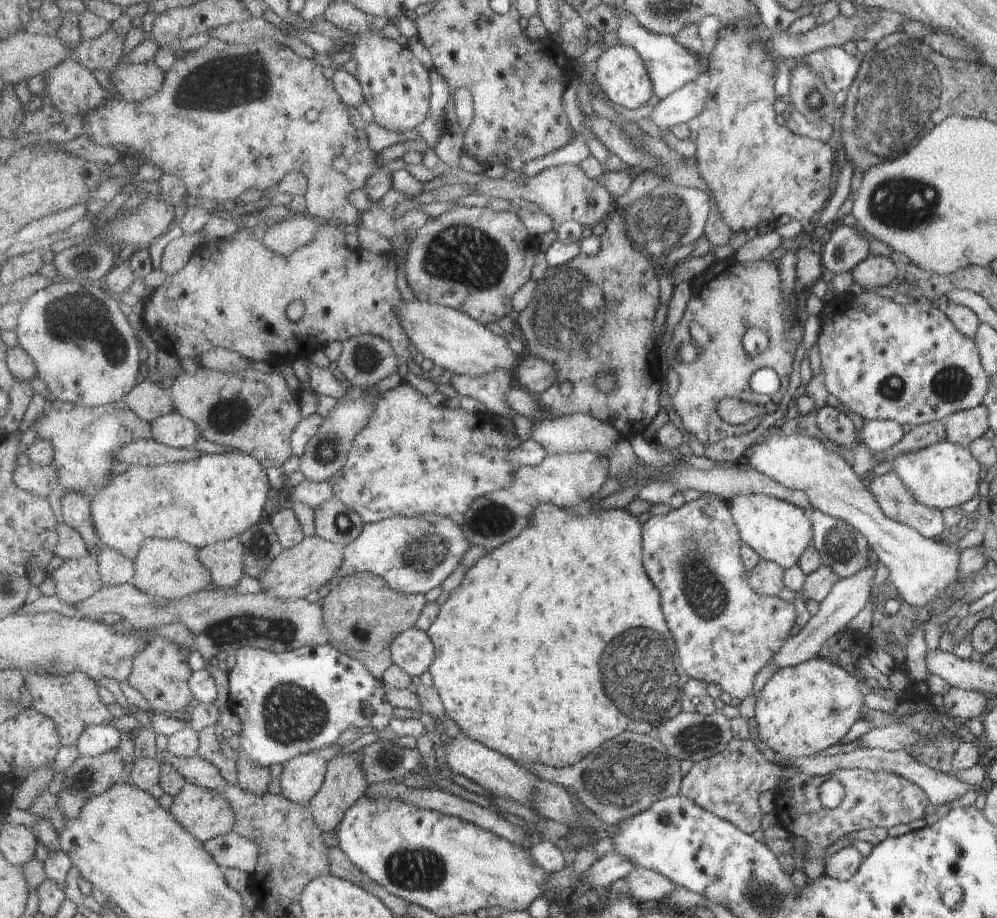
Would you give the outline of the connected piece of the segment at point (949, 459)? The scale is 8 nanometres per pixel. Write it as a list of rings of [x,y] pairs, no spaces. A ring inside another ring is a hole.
[[[946,440],[919,451],[901,454],[892,461],[893,471],[900,476],[914,498],[930,508],[943,511],[950,507],[962,506],[964,502],[980,494],[978,486],[981,464],[967,447],[962,445]]]

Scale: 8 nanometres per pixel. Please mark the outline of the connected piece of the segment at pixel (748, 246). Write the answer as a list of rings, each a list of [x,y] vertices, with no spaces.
[[[776,231],[762,232],[734,252],[734,262],[743,265],[758,259],[775,259],[782,252],[783,238]]]

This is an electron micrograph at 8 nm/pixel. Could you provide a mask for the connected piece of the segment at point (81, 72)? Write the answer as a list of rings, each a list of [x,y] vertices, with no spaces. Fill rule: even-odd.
[[[77,58],[61,62],[46,72],[47,101],[53,104],[64,116],[85,115],[91,108],[104,106],[104,100],[111,96],[109,89],[100,84],[94,72],[87,69]]]

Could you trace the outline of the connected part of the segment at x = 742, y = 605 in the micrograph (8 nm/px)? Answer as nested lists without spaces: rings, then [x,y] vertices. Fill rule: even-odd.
[[[704,494],[667,515],[653,516],[643,524],[643,530],[646,570],[661,590],[666,618],[670,618],[669,625],[677,638],[684,668],[691,678],[714,682],[731,697],[742,701],[748,698],[752,694],[754,676],[790,637],[796,620],[794,604],[780,597],[757,595],[753,587],[746,584],[746,568],[741,558],[744,543],[726,500]]]

